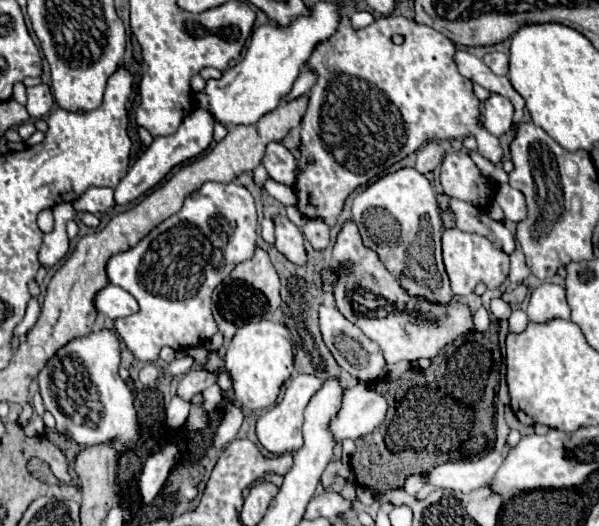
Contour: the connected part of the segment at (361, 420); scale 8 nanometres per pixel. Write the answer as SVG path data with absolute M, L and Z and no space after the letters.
M366 382L350 388L340 404L338 414L332 418L328 430L336 442L346 438L360 438L370 434L386 416L386 400L368 388Z

